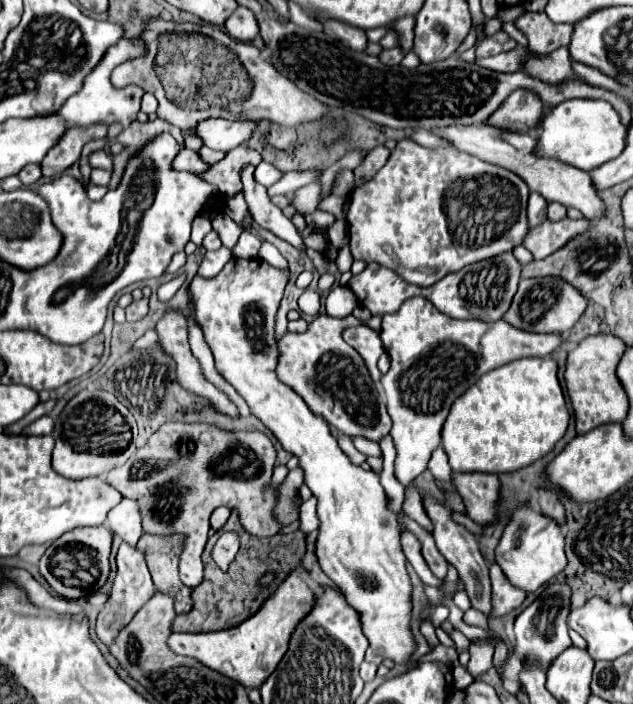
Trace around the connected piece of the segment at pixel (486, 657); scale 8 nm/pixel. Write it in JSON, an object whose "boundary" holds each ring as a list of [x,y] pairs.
{"boundary":[[[476,645],[469,646],[470,660],[467,669],[472,676],[477,676],[485,670],[492,668],[493,663],[493,647],[491,645]]]}

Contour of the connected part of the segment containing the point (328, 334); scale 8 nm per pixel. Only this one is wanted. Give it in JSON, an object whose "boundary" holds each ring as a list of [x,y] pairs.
{"boundary":[[[319,314],[305,332],[285,332],[285,336],[277,340],[279,360],[275,372],[279,380],[293,388],[305,400],[313,414],[323,416],[327,424],[335,426],[349,438],[361,436],[377,442],[391,432],[393,422],[387,414],[385,402],[379,400],[379,392],[367,372],[363,358],[343,340],[343,330],[347,326],[365,324],[378,331],[381,320],[381,316],[375,315],[367,322],[361,322],[355,316],[333,318],[327,314]]]}

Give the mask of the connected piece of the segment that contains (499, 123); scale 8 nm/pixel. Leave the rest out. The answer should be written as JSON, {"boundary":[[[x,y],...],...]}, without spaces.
{"boundary":[[[515,90],[503,106],[499,106],[489,118],[487,126],[499,128],[503,132],[527,132],[531,134],[543,114],[543,104],[541,100],[527,92],[527,90]]]}

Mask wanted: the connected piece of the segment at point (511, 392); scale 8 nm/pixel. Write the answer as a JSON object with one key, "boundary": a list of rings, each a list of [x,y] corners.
{"boundary":[[[523,358],[481,376],[455,404],[443,424],[441,440],[455,472],[503,474],[525,468],[553,450],[569,424],[569,410],[553,358]]]}

